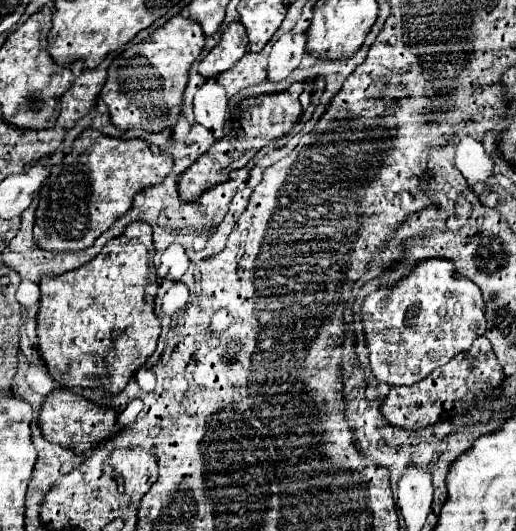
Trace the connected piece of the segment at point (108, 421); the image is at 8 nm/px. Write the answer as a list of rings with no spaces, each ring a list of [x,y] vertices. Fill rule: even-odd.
[[[55,390],[45,398],[37,422],[45,440],[67,448],[73,444],[99,444],[111,438],[117,426],[117,414],[109,408],[99,408],[97,404],[81,398],[81,394],[73,394],[69,390]]]

